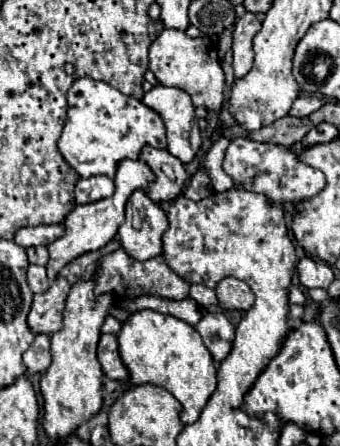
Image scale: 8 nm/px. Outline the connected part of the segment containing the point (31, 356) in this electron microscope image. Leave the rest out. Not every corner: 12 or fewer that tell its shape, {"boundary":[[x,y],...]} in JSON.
{"boundary":[[35,335],[23,355],[29,373],[43,373],[51,363],[49,335]]}

